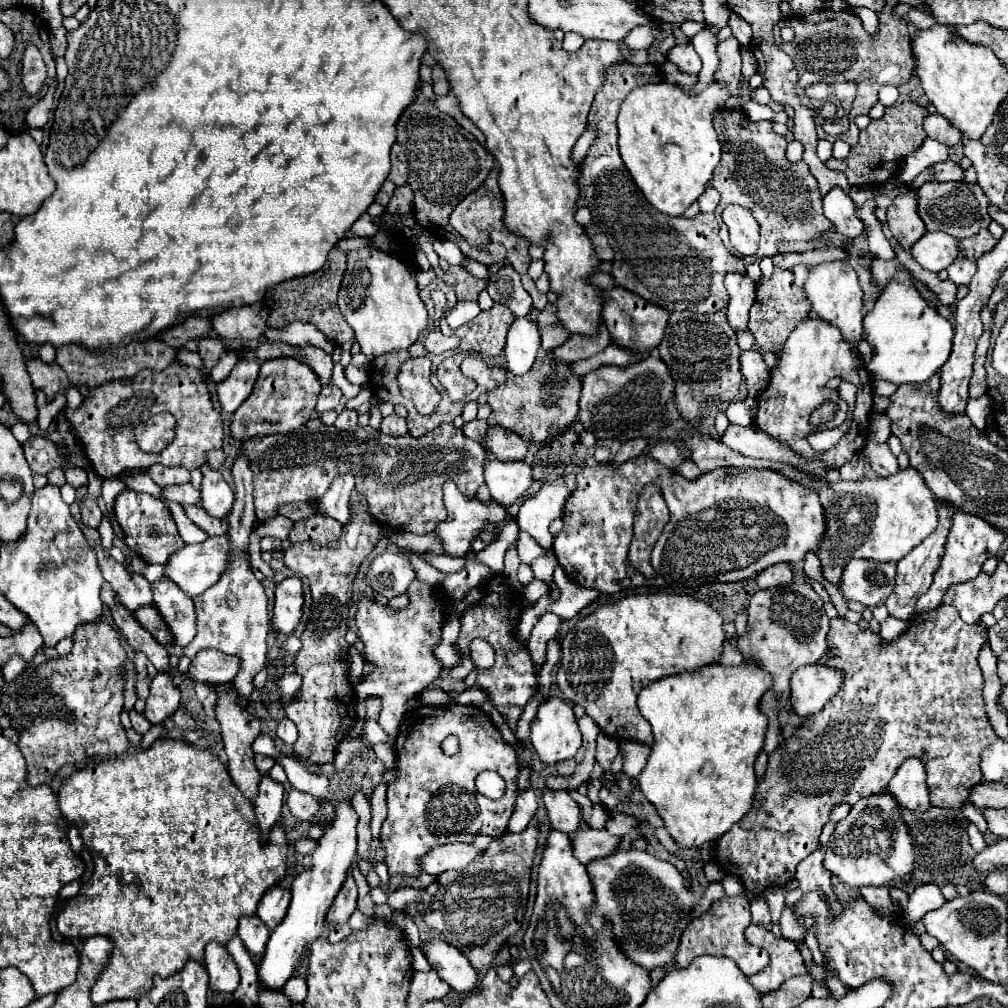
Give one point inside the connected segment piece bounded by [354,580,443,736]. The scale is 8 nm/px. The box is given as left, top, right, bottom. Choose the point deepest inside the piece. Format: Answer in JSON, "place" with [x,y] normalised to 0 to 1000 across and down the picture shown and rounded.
{"place":[397,637]}

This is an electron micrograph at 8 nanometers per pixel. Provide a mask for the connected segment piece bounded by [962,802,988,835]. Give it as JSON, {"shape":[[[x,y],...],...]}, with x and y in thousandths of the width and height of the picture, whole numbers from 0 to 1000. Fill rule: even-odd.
{"shape":[[[958,796],[954,801],[955,809],[966,816],[971,824],[976,828],[980,822],[979,815],[977,814],[973,806],[963,797]]]}

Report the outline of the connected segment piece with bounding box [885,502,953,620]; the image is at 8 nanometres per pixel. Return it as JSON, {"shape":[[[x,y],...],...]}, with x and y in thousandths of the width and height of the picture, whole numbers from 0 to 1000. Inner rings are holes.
{"shape":[[[932,500],[932,522],[926,526],[926,530],[922,530],[914,540],[910,540],[900,552],[896,552],[892,558],[890,558],[890,577],[886,581],[886,587],[884,591],[878,595],[878,601],[882,605],[884,611],[888,613],[894,613],[894,615],[900,615],[904,613],[904,609],[908,607],[908,599],[910,599],[910,593],[922,583],[924,575],[926,575],[926,567],[930,565],[932,562],[932,556],[936,552],[936,542],[938,542],[938,534],[941,530],[941,524],[943,524],[943,512],[945,512],[945,504],[943,500]]]}

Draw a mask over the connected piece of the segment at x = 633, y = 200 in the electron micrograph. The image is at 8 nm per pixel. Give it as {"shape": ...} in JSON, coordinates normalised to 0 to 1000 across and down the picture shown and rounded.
{"shape":[[[616,62],[602,69],[600,83],[592,89],[584,113],[584,123],[594,127],[594,135],[578,159],[574,204],[586,206],[588,222],[592,222],[604,236],[604,244],[610,250],[606,272],[610,274],[612,284],[624,286],[664,310],[686,308],[707,312],[723,300],[717,274],[721,270],[739,272],[737,258],[729,256],[717,244],[709,212],[693,210],[689,216],[670,216],[652,210],[630,185],[612,149],[612,113],[616,101],[630,85],[654,79],[654,69],[648,63],[632,65]]]}

